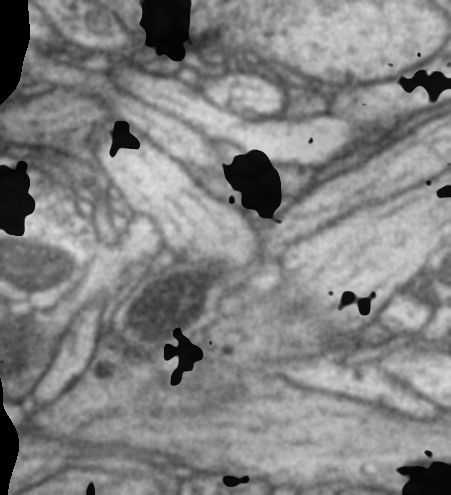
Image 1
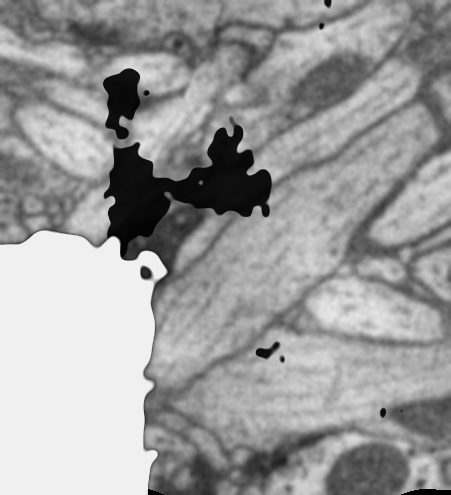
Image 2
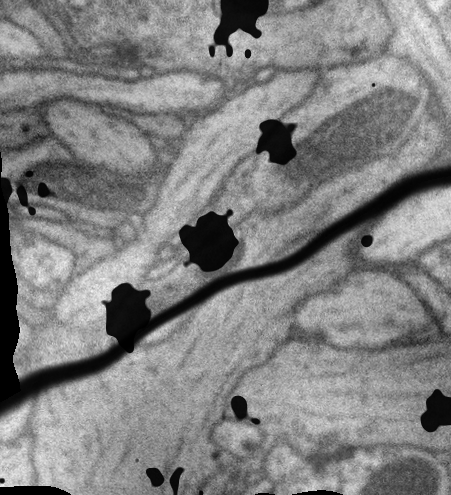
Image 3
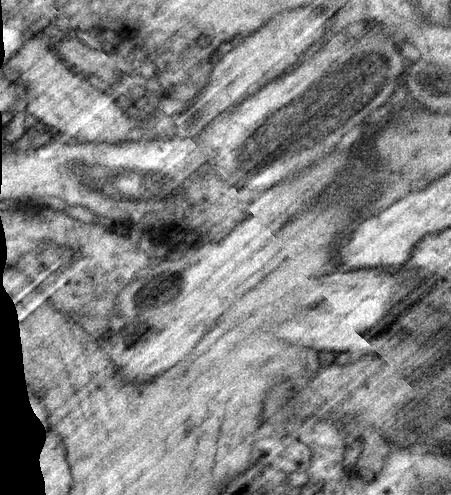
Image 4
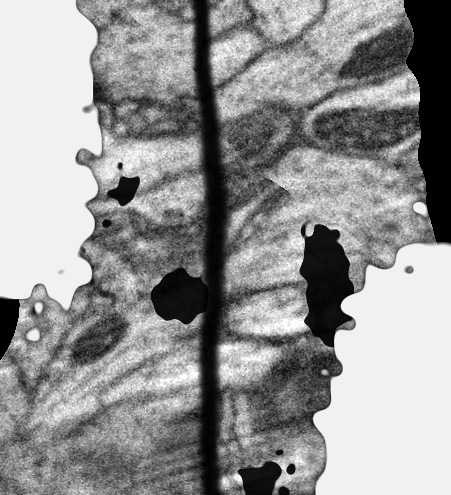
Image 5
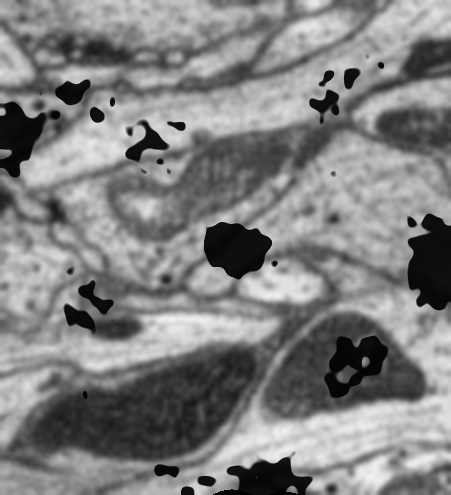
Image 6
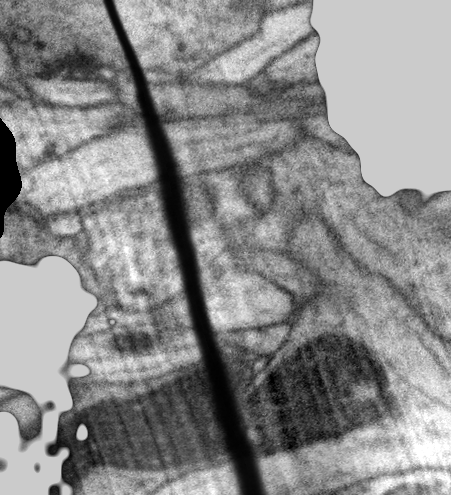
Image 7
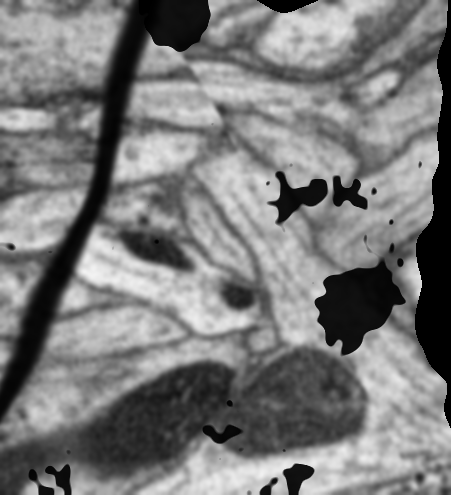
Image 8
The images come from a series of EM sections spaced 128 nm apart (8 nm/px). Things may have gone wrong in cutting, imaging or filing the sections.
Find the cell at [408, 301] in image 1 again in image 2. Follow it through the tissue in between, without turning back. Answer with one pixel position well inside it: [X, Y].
[383, 265]

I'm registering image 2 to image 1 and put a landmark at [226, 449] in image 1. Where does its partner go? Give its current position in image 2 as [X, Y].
[203, 401]

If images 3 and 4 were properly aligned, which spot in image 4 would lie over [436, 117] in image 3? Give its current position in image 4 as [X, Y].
[418, 69]

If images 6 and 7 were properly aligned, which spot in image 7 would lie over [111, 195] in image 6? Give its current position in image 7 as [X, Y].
[144, 206]

